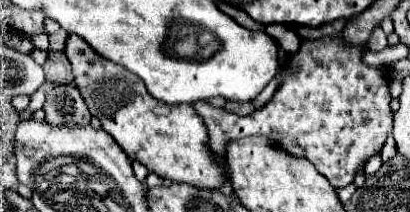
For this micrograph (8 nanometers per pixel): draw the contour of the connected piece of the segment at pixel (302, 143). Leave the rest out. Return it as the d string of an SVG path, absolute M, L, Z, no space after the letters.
M343 34L323 36L319 40L301 38L301 46L295 54L289 56L289 62L281 66L281 84L271 96L271 100L255 110L249 116L237 116L225 110L217 110L207 102L195 102L197 114L205 120L209 130L209 150L217 156L221 166L225 168L225 148L231 140L239 140L245 136L261 134L269 138L269 142L291 156L303 156L311 160L321 174L329 178L335 188L343 188L353 182L355 174L367 164L367 160L381 152L387 142L389 132L393 130L393 112L391 112L391 94L389 94L389 76L383 66L367 66L363 62L363 48L343 46Z

